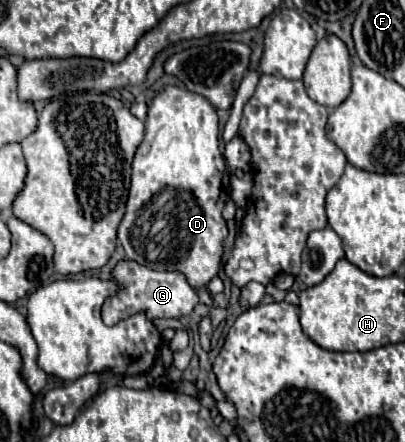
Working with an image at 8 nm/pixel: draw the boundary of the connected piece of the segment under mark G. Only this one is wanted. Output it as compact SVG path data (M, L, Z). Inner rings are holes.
M119 260L115 264L115 268L111 270L111 276L117 282L119 290L117 290L117 294L113 294L111 298L107 298L103 302L101 318L107 326L115 326L117 322L125 320L133 314L139 314L139 312L145 312L145 316L149 320L155 320L155 318L183 318L199 304L197 292L187 284L185 276L177 270L161 272L161 270L151 270L147 266L141 266L133 260Z

